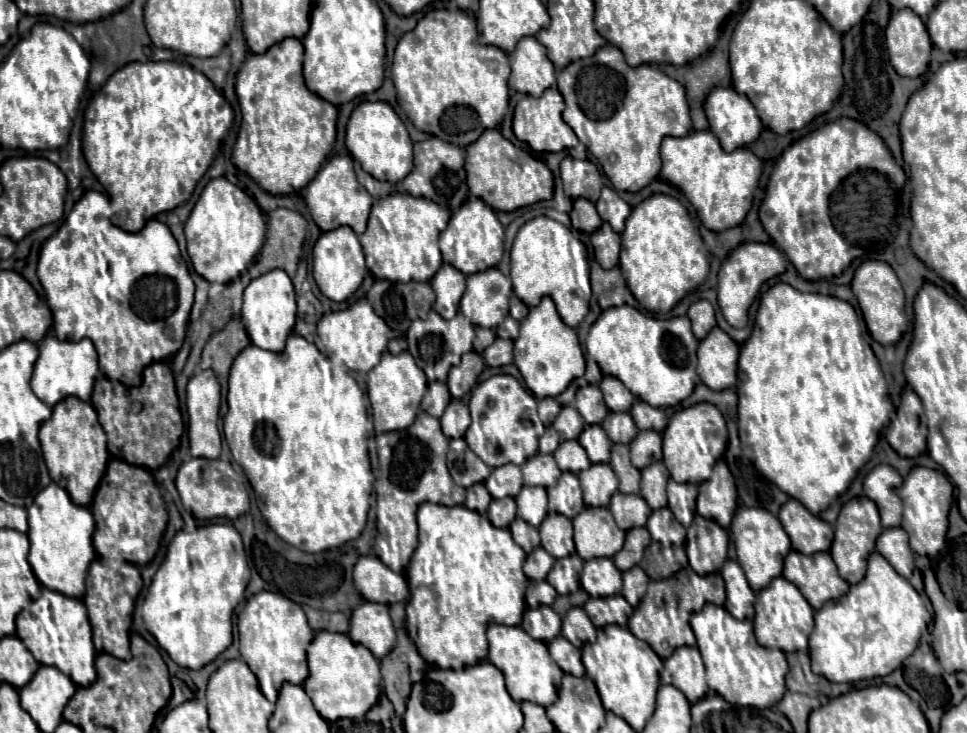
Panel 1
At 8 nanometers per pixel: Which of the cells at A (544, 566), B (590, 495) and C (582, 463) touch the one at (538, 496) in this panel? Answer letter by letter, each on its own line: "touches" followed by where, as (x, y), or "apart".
A: apart
B: apart
C: apart

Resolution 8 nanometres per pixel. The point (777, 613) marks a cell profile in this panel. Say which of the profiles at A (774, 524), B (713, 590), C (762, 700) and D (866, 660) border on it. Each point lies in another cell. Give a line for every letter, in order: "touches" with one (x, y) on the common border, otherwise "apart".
A: touches (768, 583)
B: apart
C: touches (760, 643)
D: touches (812, 630)

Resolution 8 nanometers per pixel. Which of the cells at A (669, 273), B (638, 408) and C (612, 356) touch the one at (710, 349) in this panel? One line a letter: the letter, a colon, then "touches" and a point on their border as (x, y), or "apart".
A: apart
B: apart
C: touches (696, 362)

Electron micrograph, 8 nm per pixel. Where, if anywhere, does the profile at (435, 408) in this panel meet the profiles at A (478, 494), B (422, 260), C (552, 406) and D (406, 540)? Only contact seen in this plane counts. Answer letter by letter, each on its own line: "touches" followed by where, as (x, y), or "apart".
A: apart
B: apart
C: apart
D: touches (429, 413)

